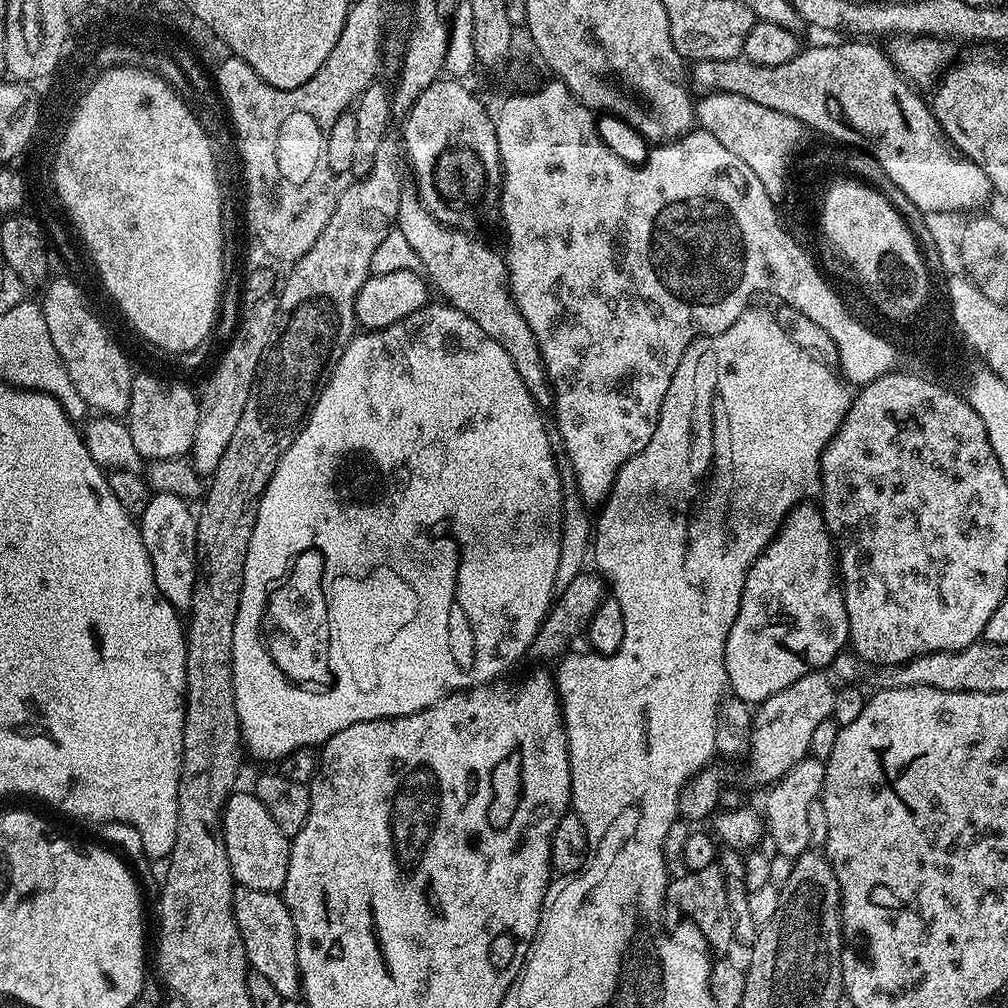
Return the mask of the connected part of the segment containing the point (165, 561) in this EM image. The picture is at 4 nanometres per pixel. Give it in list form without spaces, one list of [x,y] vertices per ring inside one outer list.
[[[157,492],[150,498],[150,506],[146,506],[146,514],[138,517],[142,542],[146,546],[146,554],[150,554],[150,566],[154,570],[154,582],[158,590],[177,610],[188,610],[192,607],[192,595],[196,585],[196,517],[197,513],[190,509],[189,501],[178,498],[174,494]]]

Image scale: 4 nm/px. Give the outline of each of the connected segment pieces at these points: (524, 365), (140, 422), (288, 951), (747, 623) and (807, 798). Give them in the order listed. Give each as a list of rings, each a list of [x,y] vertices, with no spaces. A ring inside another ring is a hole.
[[[408,186],[400,193],[400,205],[396,215],[395,227],[410,242],[414,254],[418,254],[418,262],[423,275],[430,281],[431,287],[441,292],[443,299],[453,308],[457,308],[466,318],[478,322],[506,354],[510,354],[510,362],[514,362],[514,370],[522,378],[526,390],[534,398],[541,410],[548,410],[556,403],[552,392],[552,383],[548,380],[546,366],[538,344],[530,326],[526,326],[526,318],[512,301],[512,293],[508,290],[508,266],[503,255],[500,256],[492,248],[487,248],[480,240],[473,238],[459,228],[447,228],[420,201],[415,187]]]
[[[146,374],[133,375],[126,425],[136,450],[143,459],[150,462],[187,455],[194,446],[194,430],[198,430],[199,409],[198,402],[192,401],[187,388],[157,383]]]
[[[236,886],[232,889],[232,905],[251,971],[264,975],[273,984],[274,990],[278,990],[278,994],[285,998],[299,997],[300,967],[296,953],[296,931],[283,895]]]
[[[801,502],[788,511],[783,526],[746,574],[738,618],[734,618],[734,626],[730,626],[730,634],[726,638],[727,687],[731,695],[744,700],[749,706],[759,706],[766,698],[778,694],[778,690],[786,690],[798,682],[798,678],[827,669],[827,664],[848,643],[848,615],[844,589],[838,579],[838,556],[832,535],[824,527],[824,513],[819,507],[812,502]]]
[[[811,758],[800,760],[782,779],[767,789],[768,797],[762,807],[766,832],[773,836],[779,855],[789,858],[809,851],[812,840],[812,803],[817,803],[824,790],[824,764]]]

